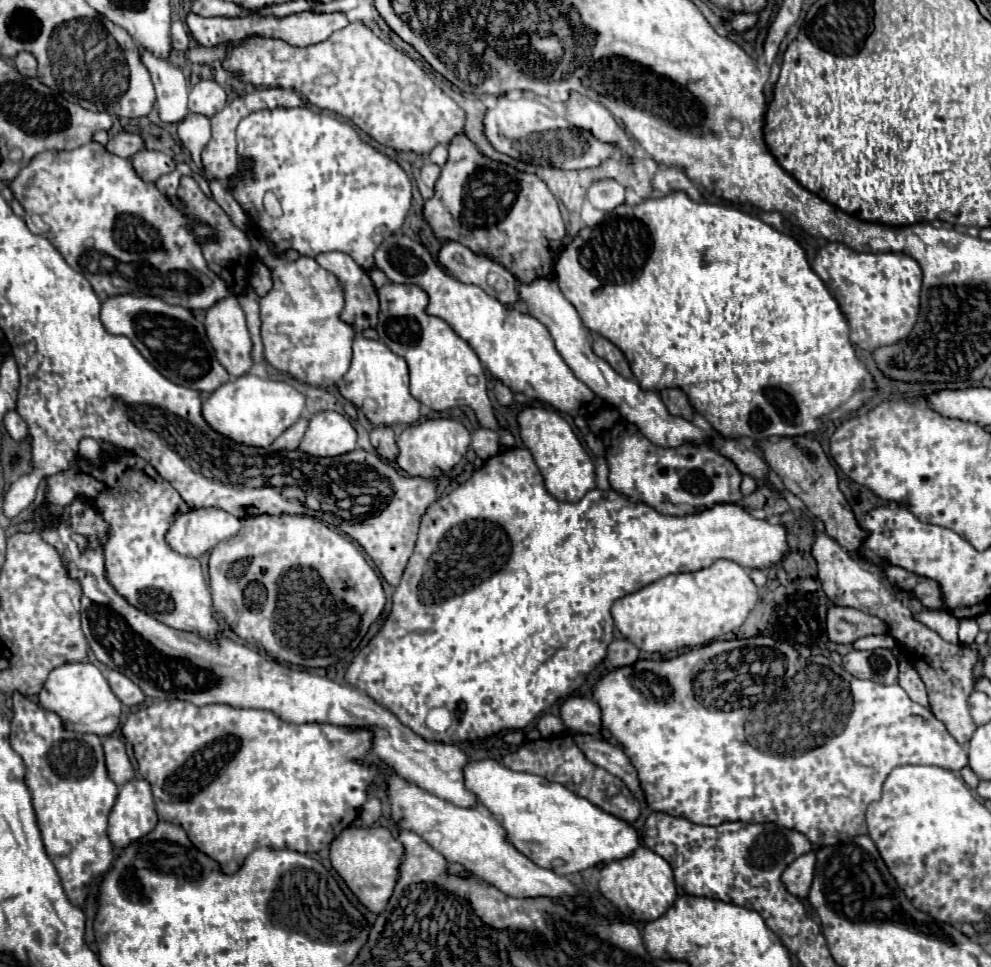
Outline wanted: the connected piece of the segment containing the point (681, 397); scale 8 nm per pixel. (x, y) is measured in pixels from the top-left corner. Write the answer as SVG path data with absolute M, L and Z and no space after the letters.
M664 389L660 391L660 397L668 409L668 413L672 413L674 417L684 417L684 419L692 419L694 417L694 409L688 403L688 397L684 395L684 391L680 389Z

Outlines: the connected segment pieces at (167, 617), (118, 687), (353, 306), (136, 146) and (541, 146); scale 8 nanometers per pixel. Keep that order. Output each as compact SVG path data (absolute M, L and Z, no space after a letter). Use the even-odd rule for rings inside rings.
M128 453L124 461L106 461L98 467L78 459L70 471L48 477L46 501L50 501L52 511L60 513L72 497L88 497L108 521L112 537L104 545L106 577L128 603L172 629L196 633L206 641L216 641L224 635L214 617L212 595L198 559L172 551L164 541L174 519L190 507L152 465L134 453Z
M110 671L108 683L110 683L112 693L114 693L124 705L128 705L128 707L140 705L140 703L144 701L144 697L146 697L136 683L132 683L128 677L124 677L124 675L118 673L118 671Z
M338 251L322 253L322 267L338 279L338 285L344 291L340 319L358 333L364 327L374 327L378 323L378 297L368 271L356 265L352 257Z
M124 131L124 133L112 135L112 137L108 139L108 143L106 143L106 149L108 149L110 153L118 155L118 157L128 159L128 157L132 157L134 153L142 151L142 149L144 149L144 143L142 143L140 135L136 135L136 133L126 133L126 131Z
M500 97L494 109L484 115L484 135L490 145L512 159L532 165L552 165L558 169L588 169L600 165L616 149L614 145L596 141L590 133L572 127L564 117L556 115L546 105L532 99L506 99ZM556 135L556 141L554 141Z

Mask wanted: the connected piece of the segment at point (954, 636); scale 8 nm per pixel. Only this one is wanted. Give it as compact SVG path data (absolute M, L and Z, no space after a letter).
M924 609L920 613L914 613L914 619L922 625L926 625L928 629L936 631L944 641L948 643L960 643L958 641L958 619L952 617L948 611L944 609Z

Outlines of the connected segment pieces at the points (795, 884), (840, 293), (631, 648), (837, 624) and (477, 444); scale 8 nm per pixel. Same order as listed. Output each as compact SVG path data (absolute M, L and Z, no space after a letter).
M814 851L794 859L782 873L782 883L784 887L794 895L804 899L808 895L810 883L812 883L812 875L814 875L814 863L816 863L816 855Z
M828 243L820 249L820 253L812 261L814 273L824 281L832 297L838 301L848 325L850 325L850 341L866 351L874 351L882 345L892 345L904 339L912 325L916 323L920 309L920 287L922 287L922 271L920 265L902 253L856 253L842 243Z
M614 639L610 645L608 645L608 663L612 667L624 667L624 665L632 665L636 663L640 657L640 651L634 643L630 643L628 639Z
M830 607L826 615L826 631L834 643L854 643L866 635L886 633L884 621L852 607Z
M476 429L472 435L472 447L478 457L490 459L500 451L500 435L492 429Z

